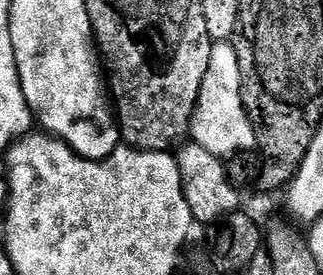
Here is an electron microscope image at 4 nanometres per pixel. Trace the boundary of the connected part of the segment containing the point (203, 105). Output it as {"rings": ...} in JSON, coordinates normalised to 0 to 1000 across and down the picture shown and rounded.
{"rings":[[[678,149],[647,193],[647,244],[622,295],[616,364],[591,422],[588,502],[610,527],[647,542],[647,556],[681,571],[728,571],[740,549],[793,545],[783,455],[765,436],[746,353],[746,236],[734,222],[728,160],[715,149]]]}

